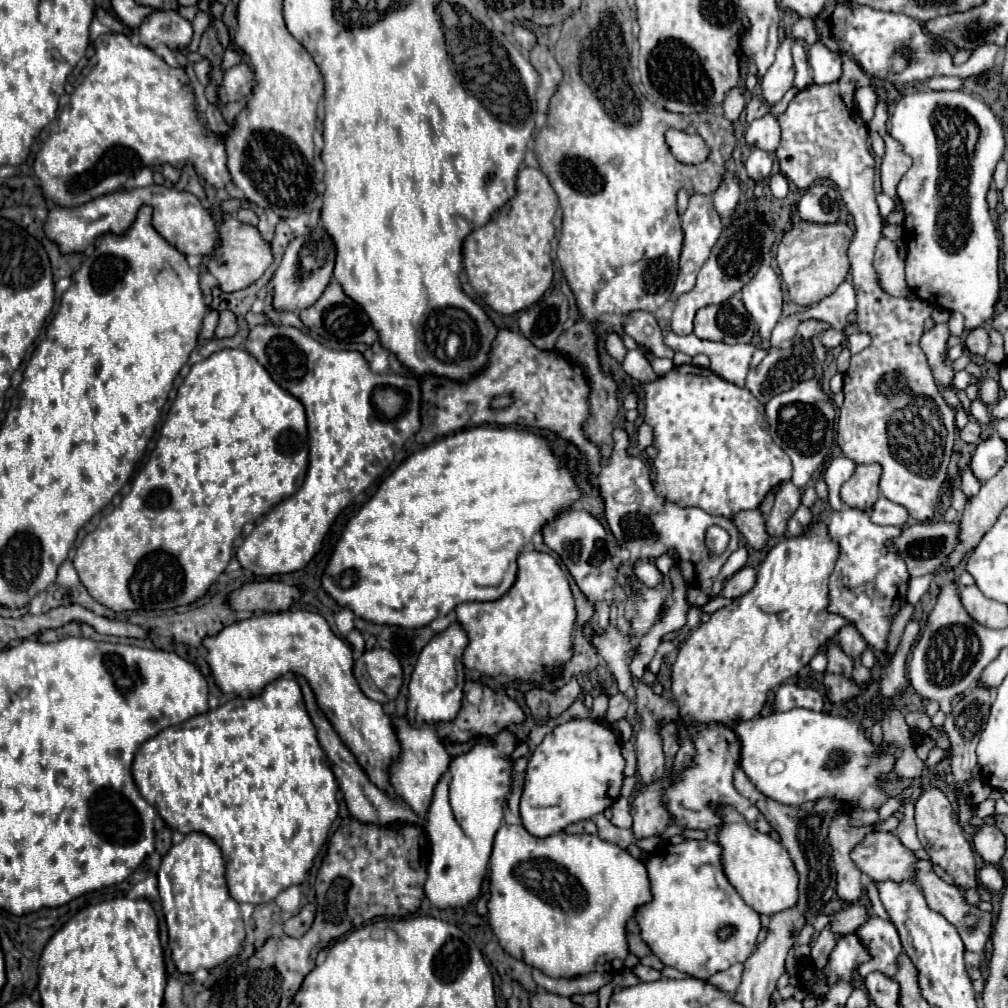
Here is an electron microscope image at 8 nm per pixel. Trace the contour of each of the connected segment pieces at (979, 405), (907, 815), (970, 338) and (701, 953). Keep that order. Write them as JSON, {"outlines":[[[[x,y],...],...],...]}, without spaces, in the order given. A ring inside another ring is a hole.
{"outlines":[[[[978,398],[971,402],[971,415],[980,424],[988,424],[991,421],[990,412],[987,410],[986,405]]],[[[912,794],[908,800],[904,800],[904,804],[902,804],[904,816],[902,816],[902,820],[900,820],[898,828],[896,828],[896,836],[900,838],[900,842],[902,842],[906,848],[914,850],[914,854],[916,854],[918,858],[928,860],[928,854],[924,852],[920,840],[916,838],[916,824],[914,824],[914,802],[916,802],[916,798],[918,798],[918,794]]],[[[980,326],[980,328],[974,328],[970,332],[966,332],[966,350],[970,354],[976,354],[976,356],[984,356],[986,350],[988,350],[988,332]]],[[[684,840],[680,844],[668,844],[662,854],[652,854],[646,862],[652,900],[642,904],[634,914],[640,926],[640,938],[664,966],[672,966],[702,980],[708,980],[720,970],[728,970],[736,962],[744,962],[756,948],[756,936],[760,932],[760,916],[748,904],[744,904],[740,894],[724,876],[720,854],[720,846],[708,840]],[[722,928],[732,928],[732,934],[726,940],[718,936]]]]}

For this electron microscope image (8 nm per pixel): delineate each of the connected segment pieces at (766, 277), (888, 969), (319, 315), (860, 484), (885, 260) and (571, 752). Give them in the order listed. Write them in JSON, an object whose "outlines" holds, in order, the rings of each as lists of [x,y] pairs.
{"outlines":[[[[764,262],[756,276],[740,290],[740,294],[746,310],[758,324],[760,336],[770,338],[770,332],[782,314],[780,278],[774,268]]],[[[870,916],[868,922],[864,922],[856,930],[858,940],[864,944],[866,952],[870,952],[872,960],[860,964],[858,976],[864,978],[872,970],[880,970],[888,976],[894,976],[896,972],[896,958],[902,952],[898,930],[890,920],[882,920],[878,916]]],[[[330,282],[328,288],[324,290],[324,294],[320,296],[320,300],[316,304],[312,304],[310,308],[302,310],[300,320],[316,334],[328,338],[328,340],[338,340],[338,342],[364,342],[364,344],[374,344],[378,340],[376,330],[370,324],[370,318],[366,316],[366,312],[352,300],[346,298],[344,290],[340,288],[338,282]]],[[[858,464],[850,480],[842,484],[840,498],[852,508],[868,512],[878,500],[878,482],[880,482],[880,464]]],[[[880,238],[878,246],[876,246],[876,254],[874,254],[874,270],[878,274],[878,284],[882,286],[884,292],[888,292],[890,296],[906,296],[908,294],[908,284],[904,278],[904,260],[898,256],[898,250],[892,240]]],[[[570,720],[556,726],[530,758],[520,800],[522,826],[538,838],[556,834],[568,824],[588,820],[614,804],[624,780],[624,758],[614,732],[596,720]]]]}

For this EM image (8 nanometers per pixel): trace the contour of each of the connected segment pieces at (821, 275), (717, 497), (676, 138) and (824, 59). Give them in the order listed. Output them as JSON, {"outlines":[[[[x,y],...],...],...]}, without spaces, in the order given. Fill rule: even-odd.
{"outlines":[[[[798,222],[794,224],[782,238],[776,254],[776,262],[786,282],[790,298],[800,306],[810,306],[820,302],[824,296],[832,294],[836,286],[846,278],[850,270],[850,262],[846,250],[854,230],[842,222],[836,224],[812,224],[812,222]]],[[[686,364],[674,366],[654,382],[640,384],[644,392],[644,422],[654,432],[654,446],[658,450],[654,458],[656,468],[656,492],[666,500],[680,506],[696,506],[708,514],[722,514],[732,518],[740,510],[758,508],[764,496],[778,484],[790,480],[792,462],[788,454],[776,446],[766,432],[764,406],[746,390],[736,384],[720,380],[712,370]]],[[[668,128],[666,130],[666,144],[674,158],[682,164],[700,164],[708,158],[708,146],[700,134],[688,134],[684,130]]],[[[816,42],[810,46],[808,62],[814,74],[816,84],[828,84],[836,82],[842,76],[842,60],[838,52],[828,50],[822,42]]]]}

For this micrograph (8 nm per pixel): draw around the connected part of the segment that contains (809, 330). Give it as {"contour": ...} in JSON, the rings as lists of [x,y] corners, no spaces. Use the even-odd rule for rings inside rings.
{"contour":[[[806,320],[806,322],[802,322],[802,324],[798,326],[796,336],[798,336],[798,338],[802,338],[802,340],[810,340],[810,338],[814,338],[814,336],[822,334],[822,332],[824,332],[824,330],[828,330],[828,328],[830,328],[830,324],[826,324],[826,322]]]}

